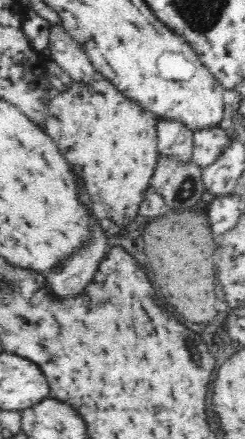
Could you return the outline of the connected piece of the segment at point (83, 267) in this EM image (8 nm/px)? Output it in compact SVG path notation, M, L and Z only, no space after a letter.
M99 227L93 229L89 249L75 255L71 261L61 263L57 269L45 275L47 289L57 299L71 299L79 295L95 277L99 263L109 255L109 245Z

